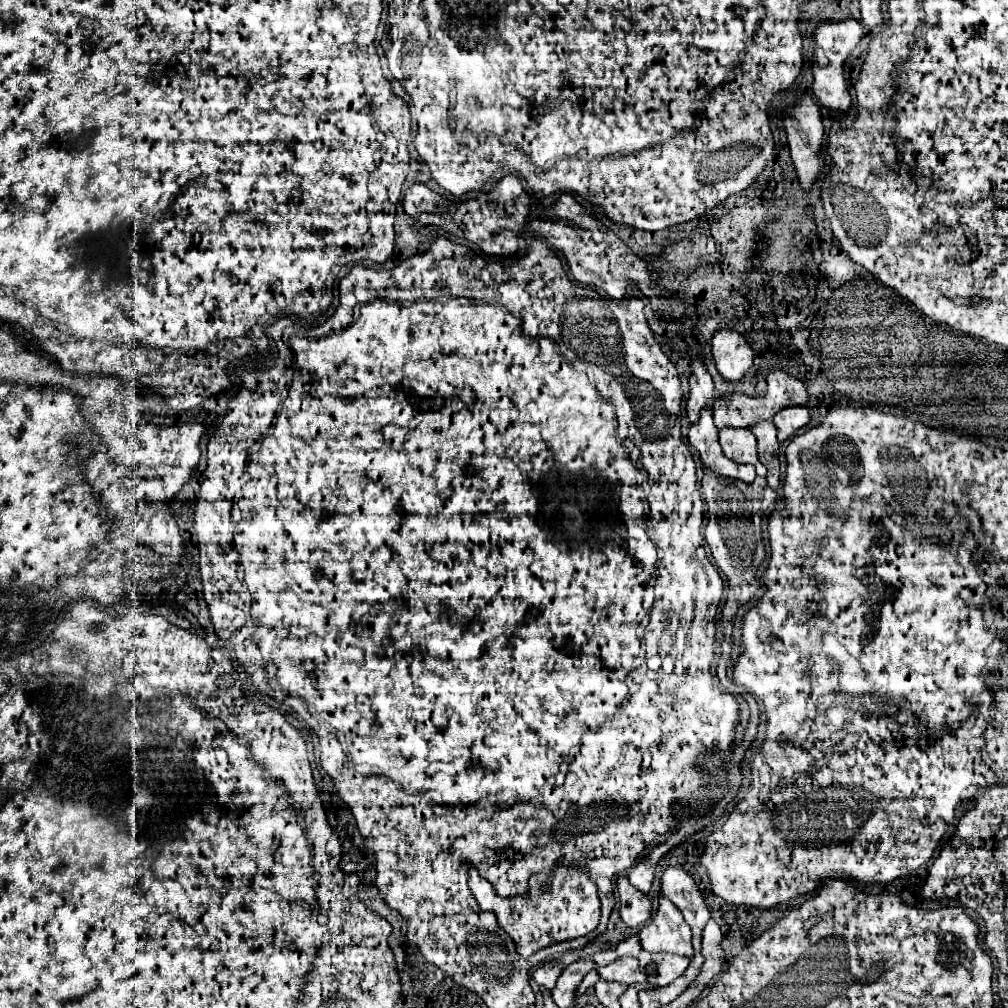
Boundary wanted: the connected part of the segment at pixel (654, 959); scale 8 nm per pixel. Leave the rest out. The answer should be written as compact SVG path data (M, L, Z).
M642 949L638 955L640 969L648 977L648 983L654 985L668 985L680 975L684 975L690 959L672 955L672 953L648 953Z

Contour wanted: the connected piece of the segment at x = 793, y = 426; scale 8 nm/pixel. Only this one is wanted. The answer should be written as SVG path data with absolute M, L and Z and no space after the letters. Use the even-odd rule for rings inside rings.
M788 405L788 409L782 409L780 413L776 413L776 417L772 421L778 429L778 439L782 443L782 441L790 439L798 429L802 429L804 425L810 423L810 413L804 405Z

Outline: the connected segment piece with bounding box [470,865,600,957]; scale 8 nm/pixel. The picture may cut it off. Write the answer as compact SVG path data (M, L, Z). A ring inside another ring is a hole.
M560 865L546 875L534 875L530 879L528 897L498 897L492 885L482 879L474 867L470 867L470 885L474 887L474 897L478 899L480 909L490 909L496 913L500 927L514 939L522 957L530 957L534 951L558 941L584 937L594 931L600 921L600 899L596 885L588 877L588 869L582 867Z

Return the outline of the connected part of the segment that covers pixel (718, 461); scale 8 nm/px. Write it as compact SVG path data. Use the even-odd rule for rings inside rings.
M706 405L700 411L698 423L692 423L688 429L688 441L690 445L700 453L700 459L704 467L712 469L720 477L728 479L740 479L746 483L752 483L756 479L754 465L740 465L736 461L730 461L724 457L720 443L718 443L718 429L712 419L712 407Z

